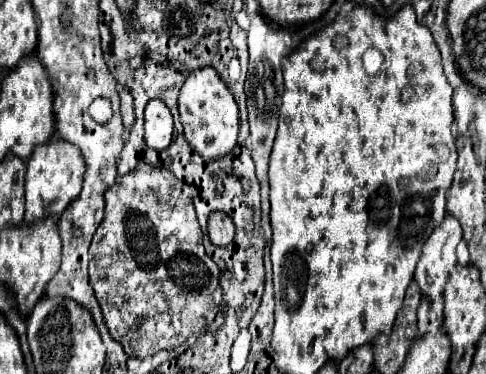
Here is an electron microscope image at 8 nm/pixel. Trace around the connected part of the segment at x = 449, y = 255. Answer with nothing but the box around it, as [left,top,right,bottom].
[415,214,461,298]

